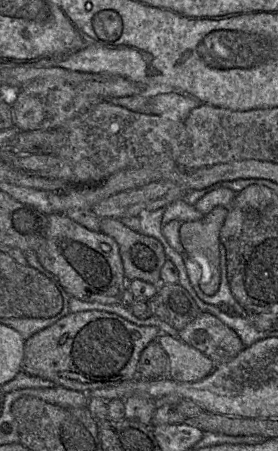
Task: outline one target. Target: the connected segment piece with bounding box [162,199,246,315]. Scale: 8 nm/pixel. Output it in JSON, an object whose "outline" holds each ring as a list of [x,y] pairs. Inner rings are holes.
{"outline":[[[178,199],[165,207],[162,226],[172,220],[182,222],[179,234],[184,249],[182,256],[190,283],[198,297],[205,303],[214,306],[222,303],[232,305],[239,312],[239,315],[245,315],[245,310],[231,293],[227,278],[226,252],[220,243],[220,230],[227,213],[228,208],[216,207],[204,215],[194,205],[189,205],[183,199]]]}

